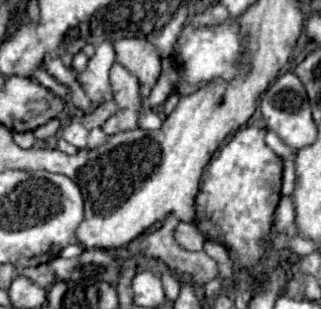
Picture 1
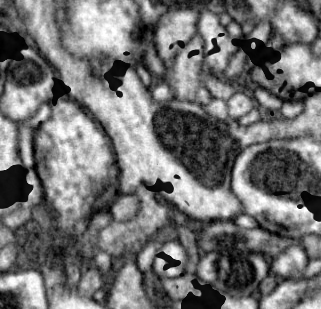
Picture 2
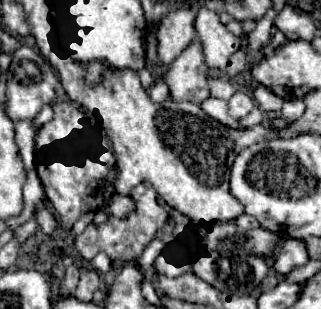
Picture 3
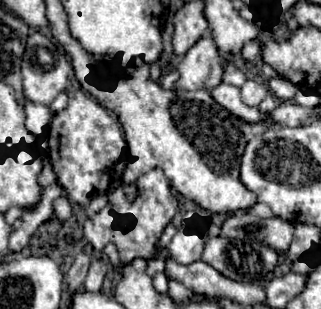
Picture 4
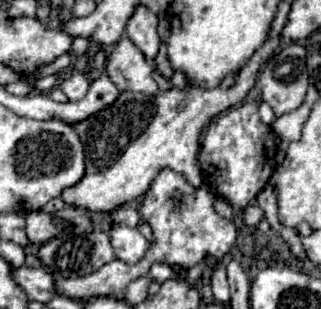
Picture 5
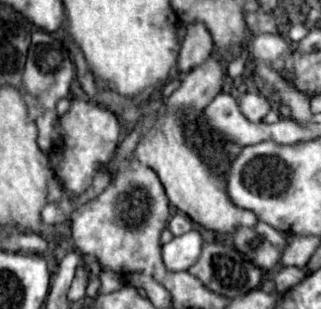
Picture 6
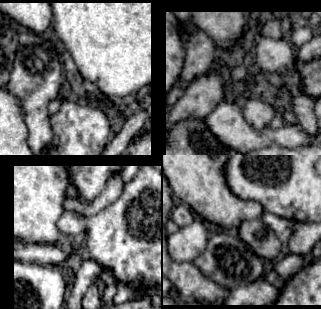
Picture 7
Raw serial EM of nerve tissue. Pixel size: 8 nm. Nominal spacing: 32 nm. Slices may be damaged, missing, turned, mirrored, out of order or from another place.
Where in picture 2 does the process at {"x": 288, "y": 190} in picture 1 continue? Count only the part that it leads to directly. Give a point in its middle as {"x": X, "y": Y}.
{"x": 26, "y": 137}

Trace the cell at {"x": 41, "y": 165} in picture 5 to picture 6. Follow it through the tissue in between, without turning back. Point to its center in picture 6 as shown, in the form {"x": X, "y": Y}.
{"x": 255, "y": 181}

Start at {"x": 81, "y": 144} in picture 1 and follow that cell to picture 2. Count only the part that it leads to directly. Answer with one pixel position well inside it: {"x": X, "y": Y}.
{"x": 239, "y": 104}

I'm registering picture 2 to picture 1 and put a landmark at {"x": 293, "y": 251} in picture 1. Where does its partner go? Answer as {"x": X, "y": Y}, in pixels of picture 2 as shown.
{"x": 22, "y": 223}

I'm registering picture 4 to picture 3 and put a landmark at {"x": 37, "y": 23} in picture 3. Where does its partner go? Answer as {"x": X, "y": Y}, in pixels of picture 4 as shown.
{"x": 50, "y": 9}

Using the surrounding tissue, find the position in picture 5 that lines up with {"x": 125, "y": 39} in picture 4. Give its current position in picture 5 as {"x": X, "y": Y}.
{"x": 206, "y": 43}

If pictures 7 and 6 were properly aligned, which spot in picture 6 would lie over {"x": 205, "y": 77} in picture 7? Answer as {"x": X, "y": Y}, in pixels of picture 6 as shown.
{"x": 201, "y": 70}

